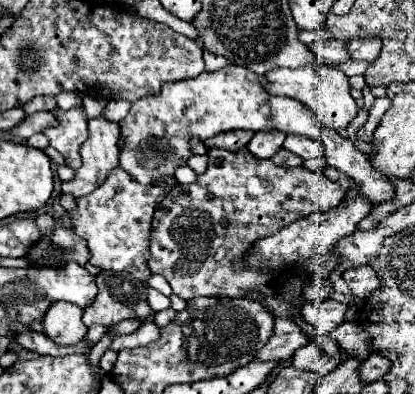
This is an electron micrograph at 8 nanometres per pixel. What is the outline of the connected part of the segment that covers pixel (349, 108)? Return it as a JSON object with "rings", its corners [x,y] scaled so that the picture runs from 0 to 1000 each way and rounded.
{"rings":[[[776,162],[776,168],[728,168],[728,173],[713,173],[713,178],[665,173],[665,178],[651,178],[636,193],[646,203],[646,218],[641,218],[646,239],[694,244],[694,249],[733,259],[752,284],[766,289],[766,310],[786,325],[805,325],[805,330],[834,325],[863,284],[858,254],[843,239],[839,193],[824,178],[810,178],[800,168],[786,168],[786,162]]]}

